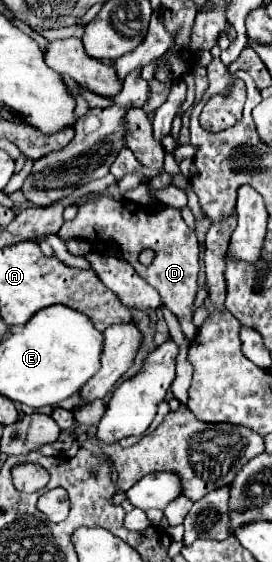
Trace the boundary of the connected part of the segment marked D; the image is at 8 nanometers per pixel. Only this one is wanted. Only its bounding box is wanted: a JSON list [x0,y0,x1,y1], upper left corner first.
[59,195,199,321]

